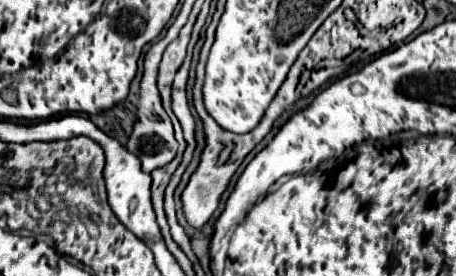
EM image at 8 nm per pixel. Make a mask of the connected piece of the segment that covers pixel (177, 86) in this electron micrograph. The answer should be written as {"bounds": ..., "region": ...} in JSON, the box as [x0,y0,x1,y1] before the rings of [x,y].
{"bounds":[171,59,195,177],"region":[[[189,59],[183,63],[183,67],[177,71],[175,75],[175,81],[171,85],[171,109],[173,113],[177,115],[181,127],[183,127],[183,137],[187,141],[187,147],[185,147],[185,153],[183,153],[183,159],[179,163],[179,167],[175,169],[177,177],[183,175],[185,167],[189,165],[191,161],[191,155],[193,155],[193,149],[195,149],[195,139],[193,139],[193,131],[195,131],[195,123],[193,123],[193,113],[191,113],[191,107],[187,103],[187,77],[189,77]]]}

